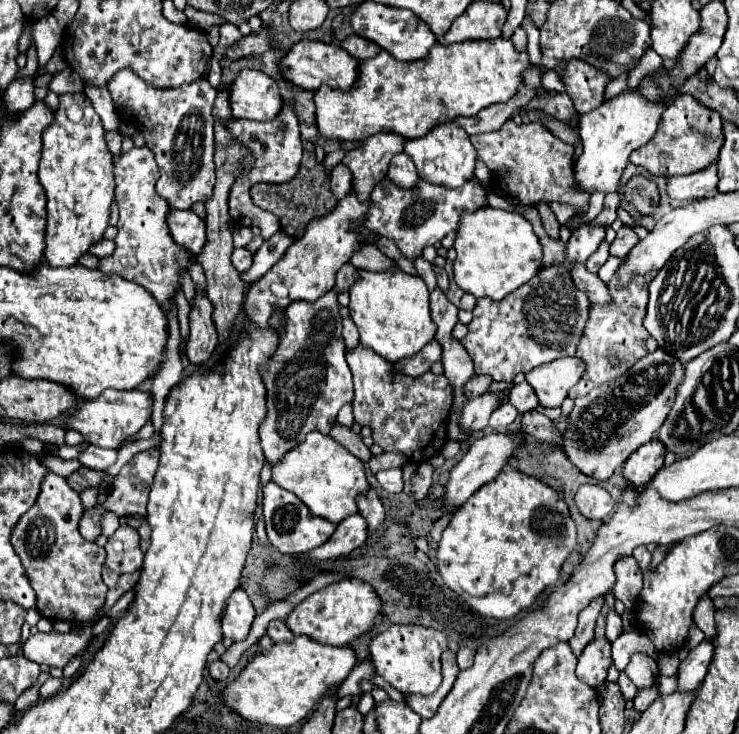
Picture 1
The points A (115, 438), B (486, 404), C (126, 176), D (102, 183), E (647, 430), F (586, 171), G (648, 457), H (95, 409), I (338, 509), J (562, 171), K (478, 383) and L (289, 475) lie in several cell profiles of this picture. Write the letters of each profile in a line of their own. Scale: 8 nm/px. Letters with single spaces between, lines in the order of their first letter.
A H
B
C
D
E
F
G
I L
J
K

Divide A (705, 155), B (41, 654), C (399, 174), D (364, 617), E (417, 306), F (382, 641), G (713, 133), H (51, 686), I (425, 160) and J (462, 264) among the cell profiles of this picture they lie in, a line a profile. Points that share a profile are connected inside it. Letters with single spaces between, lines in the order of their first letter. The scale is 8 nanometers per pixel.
A G
B
C
D
E
F
H
I
J

